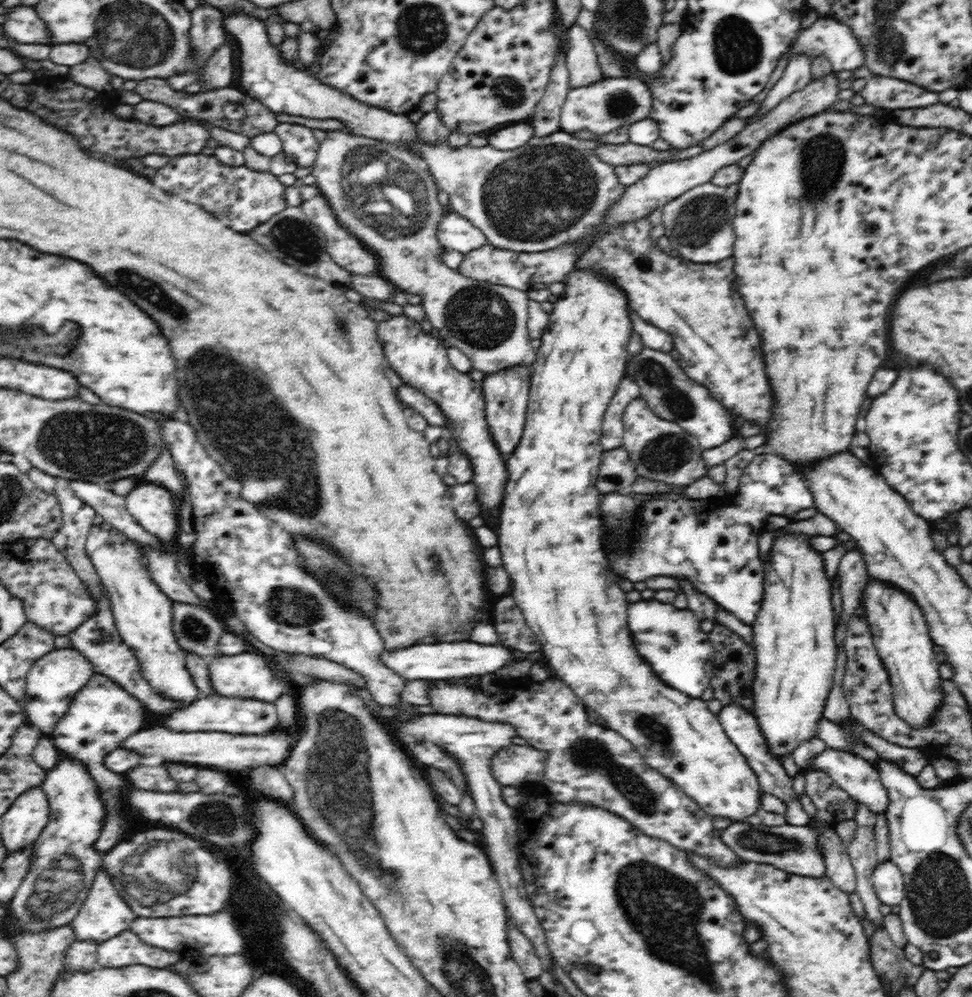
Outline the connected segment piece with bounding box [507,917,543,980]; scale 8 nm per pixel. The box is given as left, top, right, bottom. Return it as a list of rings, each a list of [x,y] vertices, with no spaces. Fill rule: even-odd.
[[[510,921],[508,925],[508,944],[511,955],[520,966],[524,977],[527,980],[538,979],[543,972],[543,965],[540,957],[536,954],[533,944],[528,941],[524,934],[520,933],[514,923]]]

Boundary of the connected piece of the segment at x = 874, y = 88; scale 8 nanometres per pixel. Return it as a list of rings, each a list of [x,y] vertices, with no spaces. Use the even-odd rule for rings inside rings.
[[[876,75],[867,81],[859,95],[864,98],[865,104],[884,109],[887,114],[896,109],[928,108],[940,102],[938,93],[904,79]]]

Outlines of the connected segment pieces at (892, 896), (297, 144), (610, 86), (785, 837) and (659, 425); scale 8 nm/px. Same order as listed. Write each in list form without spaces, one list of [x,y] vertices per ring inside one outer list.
[[[889,859],[872,872],[872,883],[882,905],[898,906],[905,899],[905,882],[900,869]]]
[[[278,123],[275,133],[281,138],[283,151],[297,167],[313,166],[319,149],[319,141],[312,129],[300,124]]]
[[[631,77],[604,78],[594,85],[570,89],[561,110],[561,130],[570,134],[590,130],[598,136],[610,134],[620,126],[630,126],[648,118],[652,110],[651,92],[647,84]]]
[[[733,821],[723,830],[720,837],[724,845],[728,845],[743,862],[771,864],[789,873],[820,878],[826,875],[826,861],[818,845],[818,838],[820,838],[818,829],[808,827],[808,824],[795,826],[785,823],[781,826],[770,827],[764,823],[752,825],[741,823],[741,821]]]
[[[642,397],[635,398],[626,406],[623,426],[621,447],[628,452],[638,477],[660,480],[660,483],[681,489],[690,486],[698,478],[707,476],[708,469],[703,458],[704,450],[700,447],[698,440],[683,430],[680,425],[656,416]]]

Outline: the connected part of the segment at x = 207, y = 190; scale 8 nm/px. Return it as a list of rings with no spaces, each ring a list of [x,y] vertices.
[[[182,154],[170,158],[166,166],[158,168],[154,184],[160,190],[180,196],[192,204],[202,206],[206,212],[214,214],[223,224],[236,232],[250,232],[271,220],[272,216],[286,208],[284,190],[286,186],[278,181],[270,171],[258,172],[242,166],[226,166],[215,155]]]

